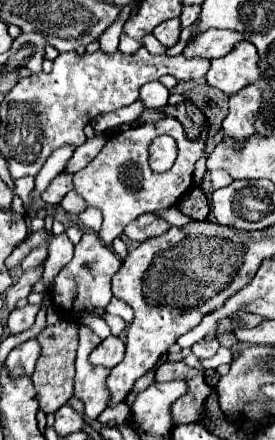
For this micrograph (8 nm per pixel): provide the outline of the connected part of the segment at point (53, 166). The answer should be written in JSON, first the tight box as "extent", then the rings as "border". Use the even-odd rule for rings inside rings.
{"extent":[33,145,75,197],"border":[[[63,145],[59,149],[55,149],[55,153],[51,153],[51,157],[47,159],[47,163],[43,165],[43,169],[39,171],[39,175],[35,177],[35,191],[33,191],[33,197],[39,197],[39,193],[43,193],[43,189],[51,183],[51,179],[61,173],[67,165],[67,161],[71,159],[75,147],[73,145]]]}

